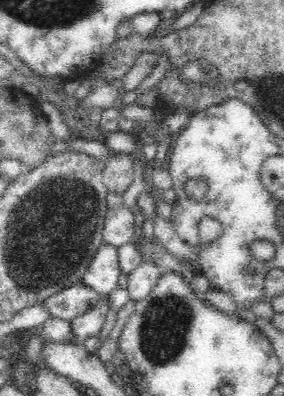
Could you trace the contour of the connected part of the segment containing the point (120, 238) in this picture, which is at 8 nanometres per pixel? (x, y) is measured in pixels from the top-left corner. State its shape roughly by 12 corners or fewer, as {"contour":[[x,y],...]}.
{"contour":[[127,205],[108,210],[103,246],[119,248],[135,233]]}

